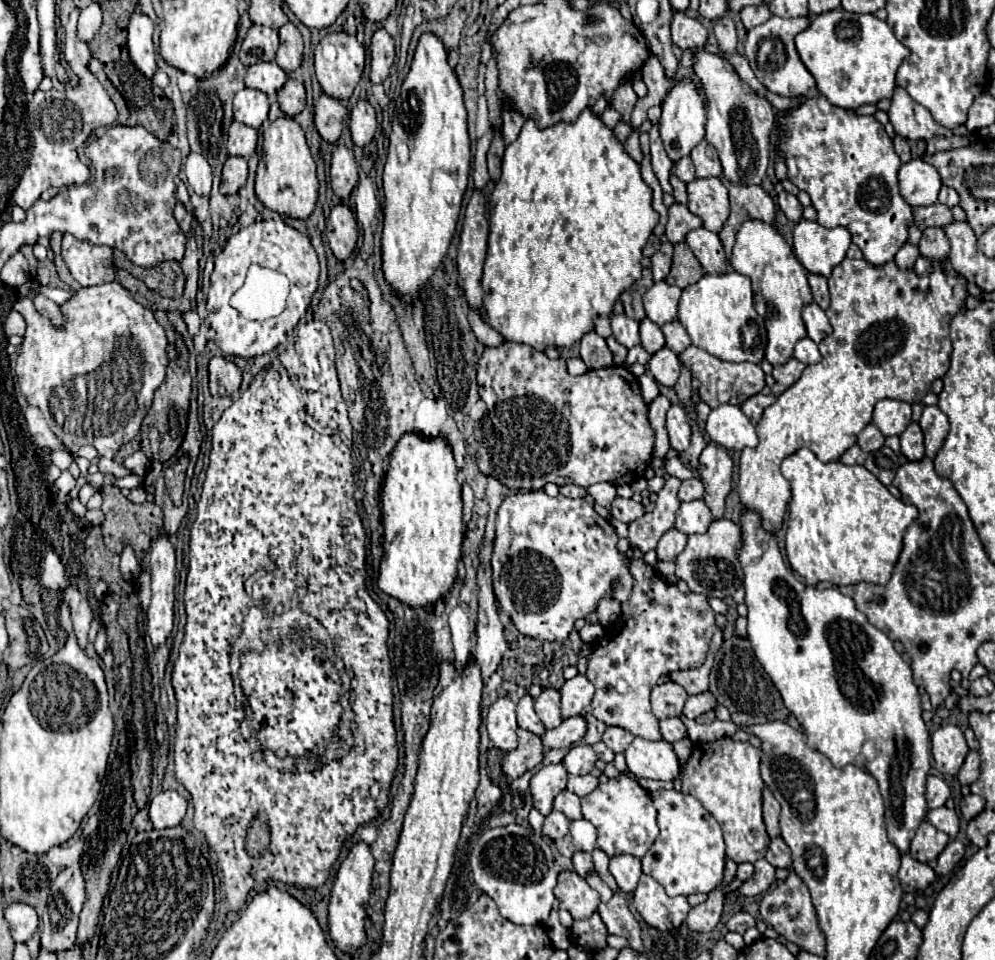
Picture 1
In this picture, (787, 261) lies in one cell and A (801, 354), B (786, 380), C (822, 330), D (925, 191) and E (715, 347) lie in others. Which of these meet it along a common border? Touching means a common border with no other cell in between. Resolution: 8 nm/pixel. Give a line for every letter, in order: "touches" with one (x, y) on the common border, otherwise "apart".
A: touches (795, 344)
B: touches (784, 361)
C: touches (803, 318)
D: apart
E: touches (754, 307)

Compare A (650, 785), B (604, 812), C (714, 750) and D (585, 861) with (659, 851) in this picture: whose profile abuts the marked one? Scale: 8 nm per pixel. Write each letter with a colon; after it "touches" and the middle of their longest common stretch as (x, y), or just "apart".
A: touches (661, 789)
B: touches (656, 824)
C: touches (711, 815)
D: apart

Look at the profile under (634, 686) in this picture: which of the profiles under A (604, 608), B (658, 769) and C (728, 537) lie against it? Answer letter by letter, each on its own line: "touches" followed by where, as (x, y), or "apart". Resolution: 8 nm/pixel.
A: touches (619, 616)
B: touches (648, 739)
C: touches (699, 593)

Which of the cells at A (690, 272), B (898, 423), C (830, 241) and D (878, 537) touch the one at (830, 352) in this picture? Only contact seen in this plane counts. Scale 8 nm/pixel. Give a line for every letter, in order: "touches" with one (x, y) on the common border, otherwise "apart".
A: apart
B: touches (890, 398)
C: touches (835, 266)
D: touches (790, 455)

